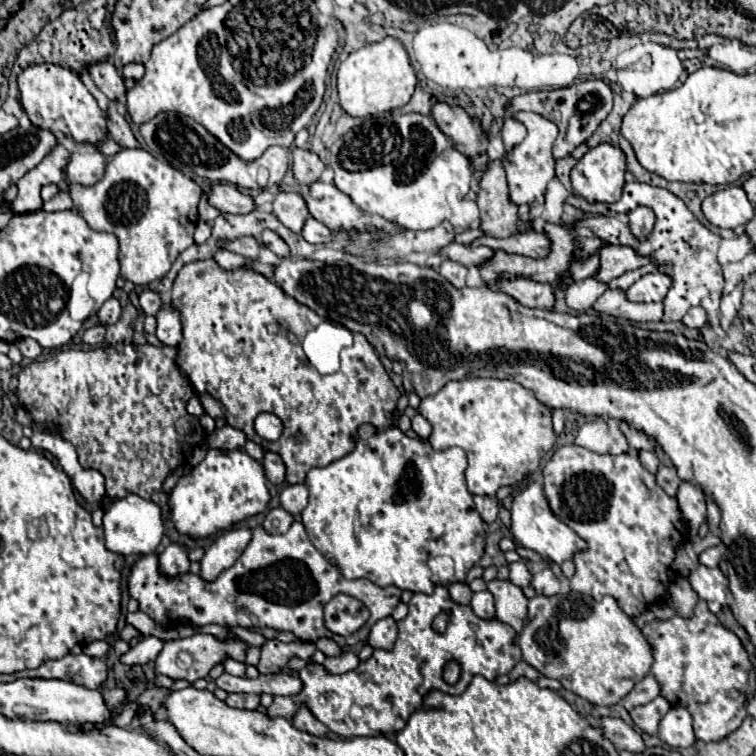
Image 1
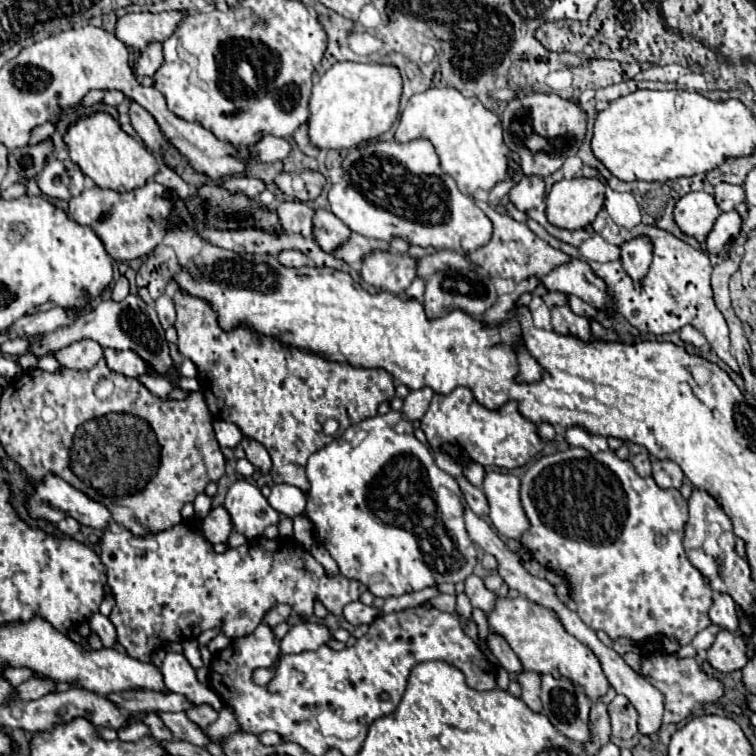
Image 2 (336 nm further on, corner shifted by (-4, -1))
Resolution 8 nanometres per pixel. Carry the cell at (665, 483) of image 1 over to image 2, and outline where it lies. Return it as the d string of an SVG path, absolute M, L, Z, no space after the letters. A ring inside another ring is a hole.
M643 449L639 455L631 457L631 463L635 467L635 471L641 475L641 477L649 477L651 475L651 457L649 453Z

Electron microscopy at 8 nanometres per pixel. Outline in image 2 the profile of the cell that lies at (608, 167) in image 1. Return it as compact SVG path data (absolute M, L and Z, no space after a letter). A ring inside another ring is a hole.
M595 177L557 181L547 195L547 219L565 229L583 229L593 223L605 203L605 183Z

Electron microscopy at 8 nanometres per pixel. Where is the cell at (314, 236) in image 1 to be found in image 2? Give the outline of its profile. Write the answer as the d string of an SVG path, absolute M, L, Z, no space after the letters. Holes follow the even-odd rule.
M351 233L349 241L345 241L345 245L341 245L341 249L337 249L337 253L333 253L335 257L341 257L345 263L355 265L359 263L369 251L373 249L387 249L389 245L383 241L375 241L375 239L367 239L361 237L359 233Z

